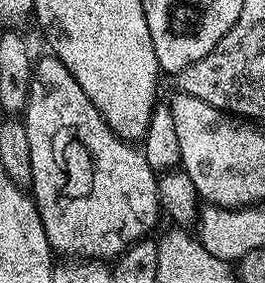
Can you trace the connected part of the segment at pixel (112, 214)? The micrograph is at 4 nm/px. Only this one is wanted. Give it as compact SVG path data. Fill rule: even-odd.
M46 56L34 63L31 68L31 83L29 84L29 100L27 101L27 109L25 111L25 121L27 123L27 131L29 132L29 153L33 155L33 180L31 181L29 190L35 200L35 207L39 209L41 216L41 224L45 228L45 236L49 240L52 251L61 253L63 256L74 256L76 258L98 258L100 260L114 260L127 249L133 242L139 241L141 238L148 237L152 233L151 229L155 226L159 214L161 218L161 207L159 205L159 197L157 196L157 174L156 171L149 168L149 164L145 160L142 149L138 145L127 142L124 138L119 138L111 129L109 124L105 124L105 120L101 116L101 112L97 112L97 108L93 108L93 100L89 100L89 96L85 96L85 91L81 89L81 84L77 84L77 80L73 80L73 72L69 72L69 68L65 68L65 64L61 64L61 60L54 56Z

